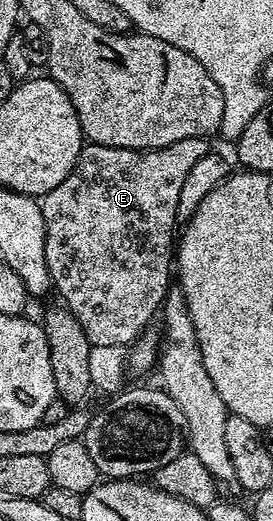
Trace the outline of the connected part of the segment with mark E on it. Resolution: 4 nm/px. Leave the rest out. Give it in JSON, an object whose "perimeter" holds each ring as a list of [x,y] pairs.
{"perimeter":[[[188,137],[184,141],[176,141],[172,145],[160,149],[133,151],[132,149],[120,149],[119,147],[87,142],[82,148],[72,173],[68,173],[68,177],[64,177],[64,181],[60,181],[60,185],[56,185],[56,189],[41,196],[40,202],[44,213],[44,229],[46,230],[44,257],[48,261],[50,281],[56,295],[58,291],[59,297],[62,298],[59,300],[70,310],[72,317],[76,317],[76,321],[80,321],[80,329],[84,329],[90,346],[114,345],[129,348],[134,340],[153,324],[150,323],[153,319],[155,322],[161,305],[166,300],[166,292],[172,287],[172,260],[176,255],[176,227],[174,231],[174,223],[179,222],[180,188],[184,186],[184,181],[188,177],[188,172],[192,170],[192,165],[196,165],[196,161],[200,161],[200,157],[211,154],[212,147],[209,147],[208,144],[206,139]]]}

